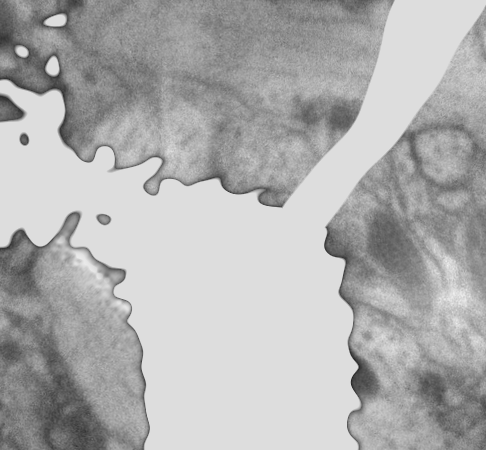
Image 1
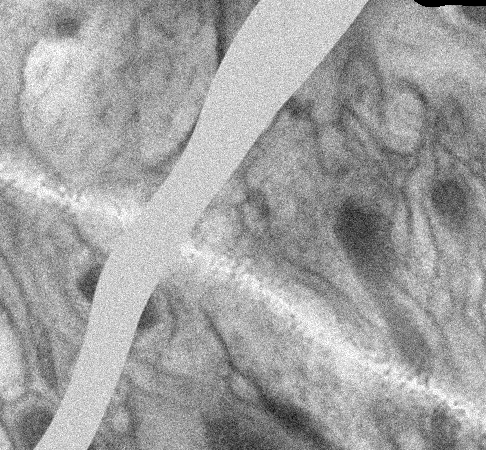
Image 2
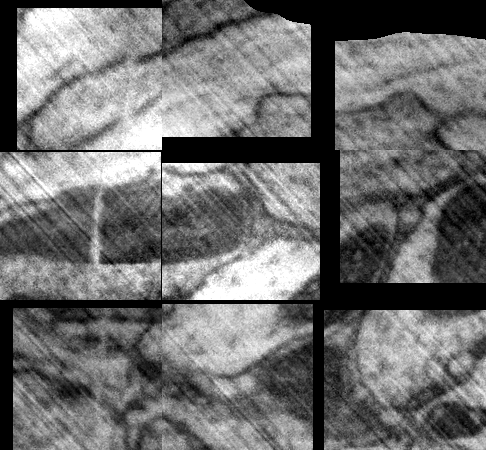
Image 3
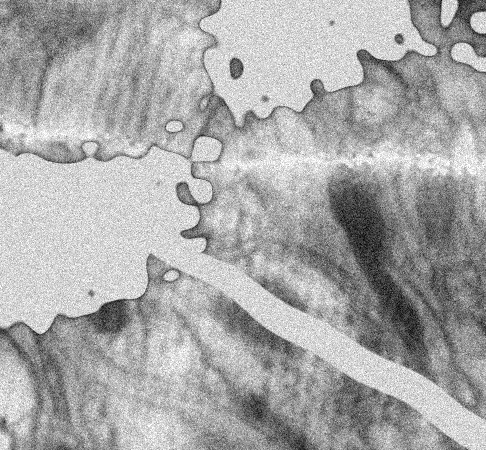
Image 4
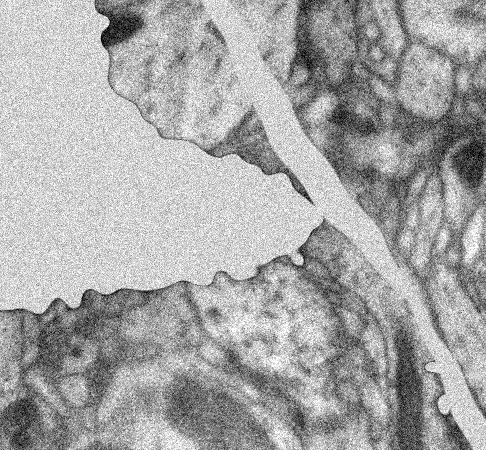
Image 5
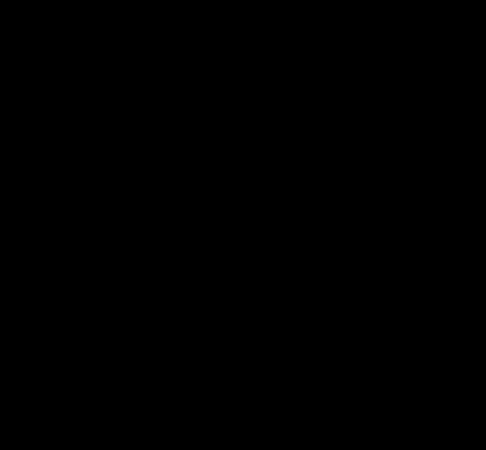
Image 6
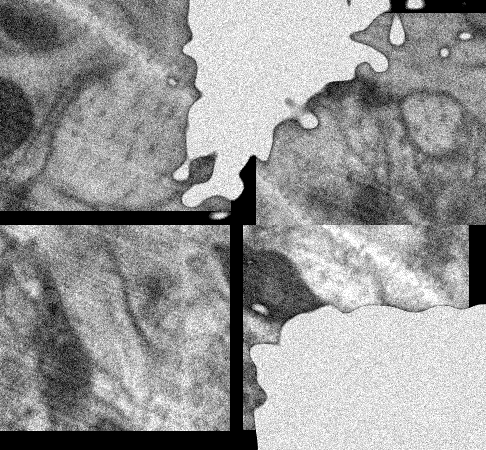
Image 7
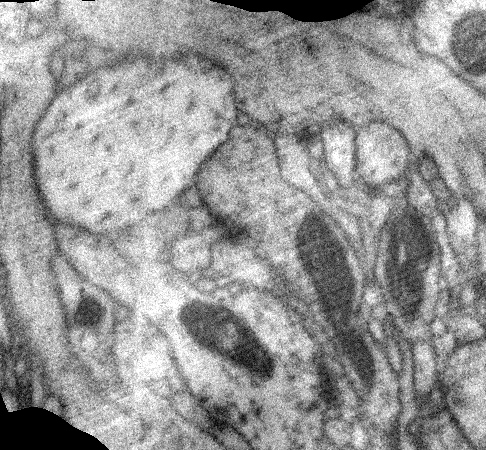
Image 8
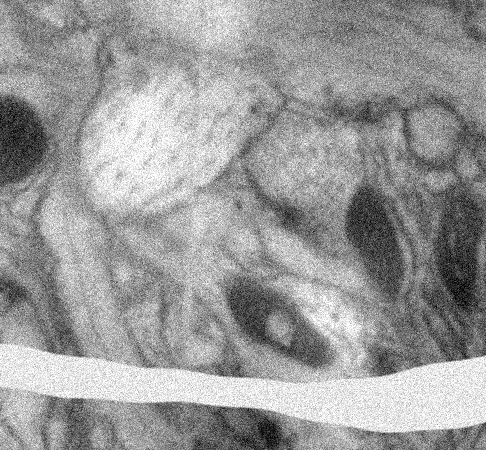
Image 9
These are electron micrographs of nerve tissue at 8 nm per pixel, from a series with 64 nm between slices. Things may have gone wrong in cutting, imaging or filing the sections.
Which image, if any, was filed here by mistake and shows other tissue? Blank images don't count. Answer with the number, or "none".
3

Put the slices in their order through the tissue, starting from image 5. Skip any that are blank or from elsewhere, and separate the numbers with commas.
5, 2, 4, 8, 9, 1, 7

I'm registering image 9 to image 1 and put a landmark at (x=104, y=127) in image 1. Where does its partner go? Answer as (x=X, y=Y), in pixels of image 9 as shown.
(x=140, y=96)

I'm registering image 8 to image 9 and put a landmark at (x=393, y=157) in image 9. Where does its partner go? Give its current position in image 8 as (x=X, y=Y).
(x=345, y=182)

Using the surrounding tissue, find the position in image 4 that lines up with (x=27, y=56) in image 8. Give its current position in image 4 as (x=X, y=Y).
(x=20, y=30)

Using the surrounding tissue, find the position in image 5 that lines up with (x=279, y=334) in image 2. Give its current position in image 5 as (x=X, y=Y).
(x=255, y=309)

